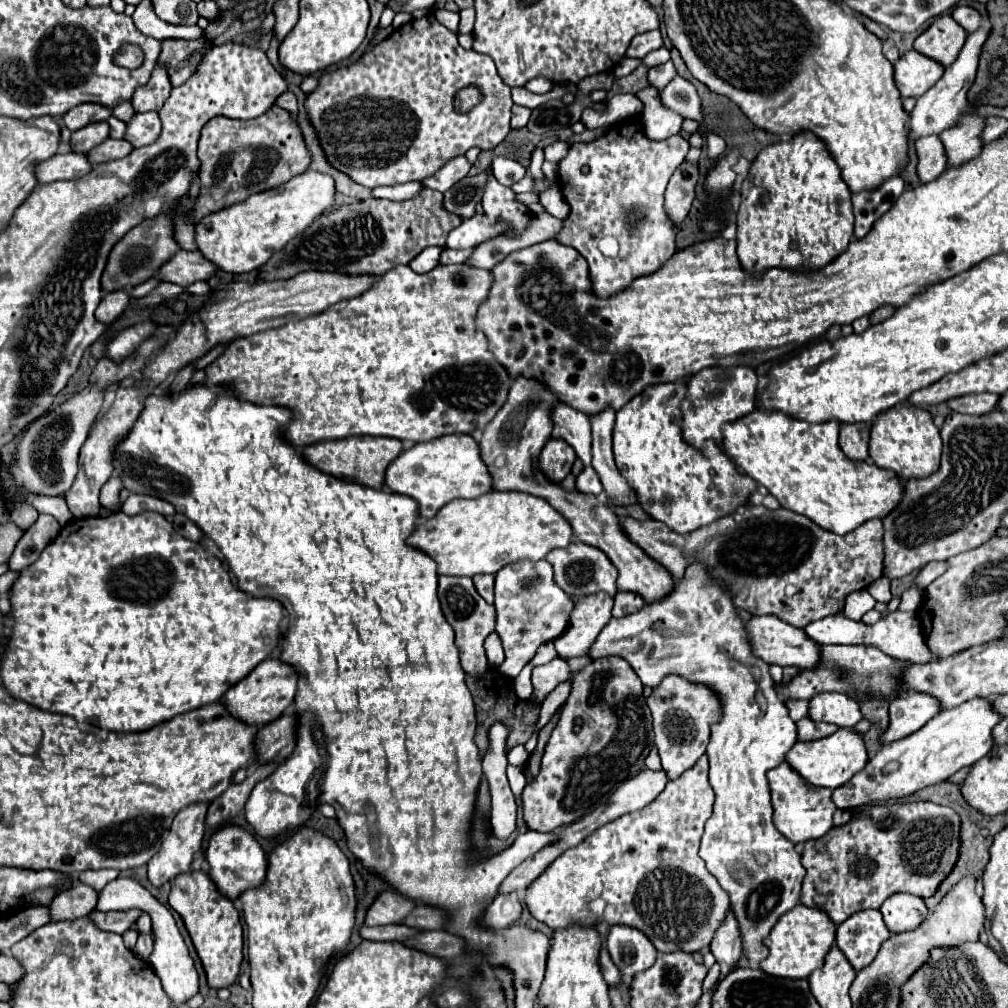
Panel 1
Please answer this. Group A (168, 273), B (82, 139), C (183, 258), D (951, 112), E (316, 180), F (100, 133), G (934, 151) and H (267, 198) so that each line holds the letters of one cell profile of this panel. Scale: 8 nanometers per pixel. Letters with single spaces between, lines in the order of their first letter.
A C
B F
D
E H
G

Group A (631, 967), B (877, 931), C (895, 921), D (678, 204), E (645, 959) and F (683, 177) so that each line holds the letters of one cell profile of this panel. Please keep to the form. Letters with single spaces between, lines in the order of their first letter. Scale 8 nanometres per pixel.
A E
B
C
D F

